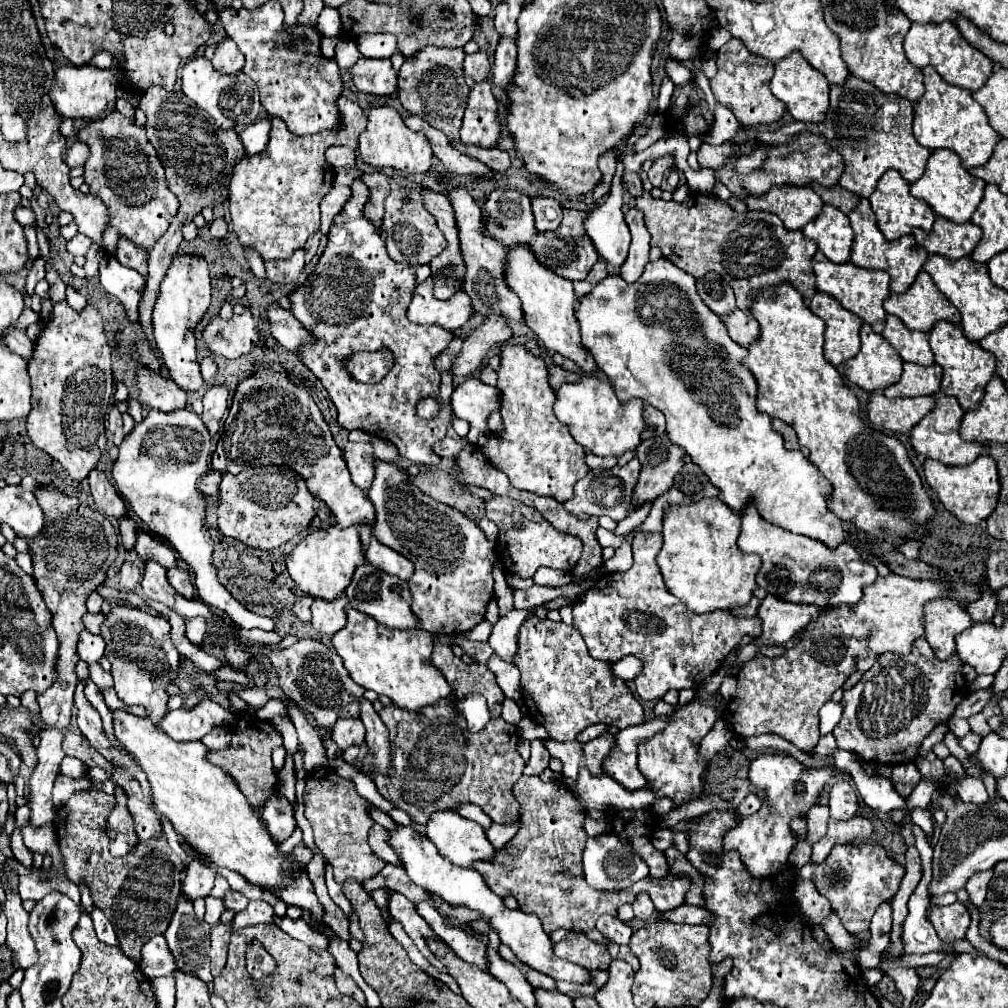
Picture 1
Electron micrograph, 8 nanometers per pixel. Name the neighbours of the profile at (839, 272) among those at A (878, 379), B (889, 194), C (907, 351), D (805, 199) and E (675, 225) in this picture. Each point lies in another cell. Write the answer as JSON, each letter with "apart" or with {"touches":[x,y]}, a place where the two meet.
{"A":{"touches":[871,328]},"B":"apart","C":{"touches":[884,324]},"D":"apart","E":{"touches":[813,272]}}

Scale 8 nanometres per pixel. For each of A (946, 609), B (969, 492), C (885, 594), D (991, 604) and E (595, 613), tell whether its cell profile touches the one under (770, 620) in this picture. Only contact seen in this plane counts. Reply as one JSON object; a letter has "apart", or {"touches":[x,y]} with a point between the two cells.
{"A":"apart","B":"apart","C":{"touches":[809,622]},"D":"apart","E":{"touches":[761,626]}}

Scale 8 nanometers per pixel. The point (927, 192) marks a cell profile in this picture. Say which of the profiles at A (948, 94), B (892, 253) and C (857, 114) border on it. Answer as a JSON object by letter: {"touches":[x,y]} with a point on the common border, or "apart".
{"A":{"touches":[955,153]},"B":"apart","C":{"touches":[924,169]}}

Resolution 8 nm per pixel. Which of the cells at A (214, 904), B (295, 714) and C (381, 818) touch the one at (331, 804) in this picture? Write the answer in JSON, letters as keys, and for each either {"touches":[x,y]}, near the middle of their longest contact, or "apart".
{"A":"apart","B":{"touches":[318,767]},"C":{"touches":[370,815]}}

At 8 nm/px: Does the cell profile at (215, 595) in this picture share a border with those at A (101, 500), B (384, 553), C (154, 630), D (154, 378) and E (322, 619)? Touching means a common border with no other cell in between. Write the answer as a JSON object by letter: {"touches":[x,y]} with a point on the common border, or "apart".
{"A":{"touches":[118,492]},"B":"apart","C":"apart","D":{"touches":[164,411]},"E":"apart"}

